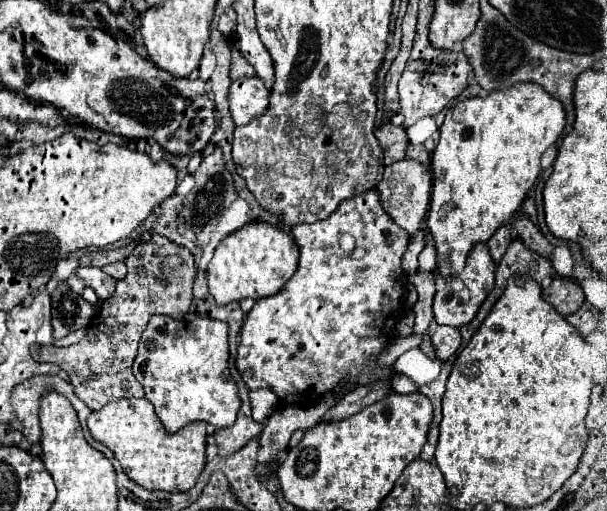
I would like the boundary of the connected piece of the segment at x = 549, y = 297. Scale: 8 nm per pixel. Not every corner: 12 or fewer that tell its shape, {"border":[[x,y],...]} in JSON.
{"border":[[555,277],[543,299],[565,315],[583,305],[579,283]]}

